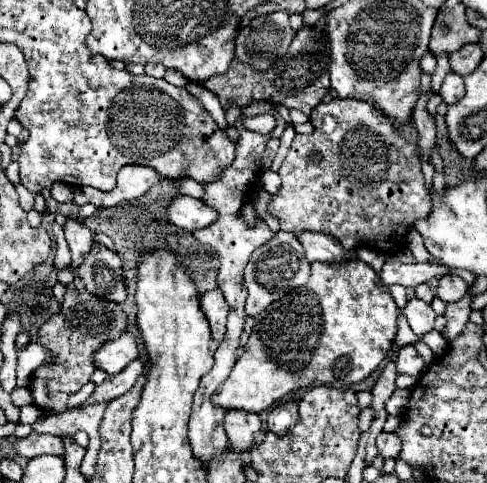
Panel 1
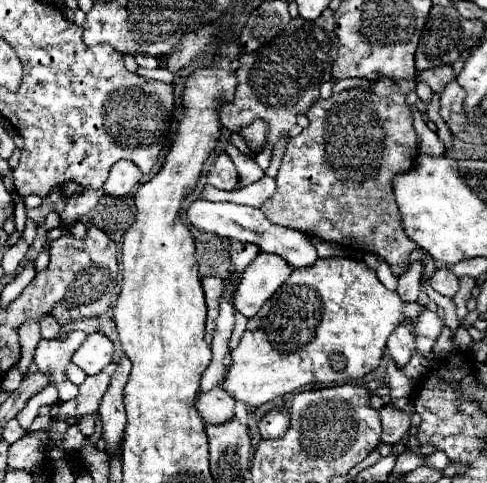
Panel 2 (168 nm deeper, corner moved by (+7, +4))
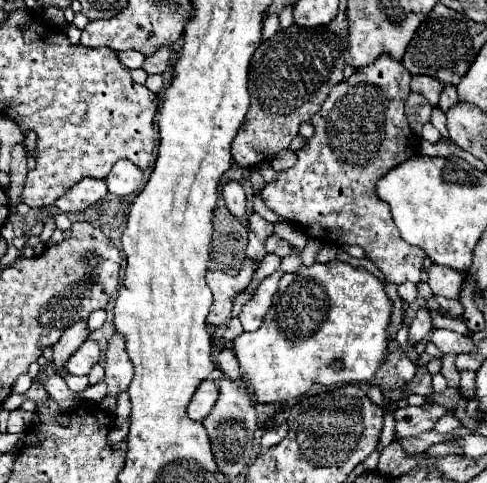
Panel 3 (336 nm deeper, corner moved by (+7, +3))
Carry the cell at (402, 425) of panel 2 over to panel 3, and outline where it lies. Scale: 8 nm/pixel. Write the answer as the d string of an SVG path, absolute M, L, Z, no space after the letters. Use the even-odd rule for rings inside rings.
M426 403L422 407L406 407L406 409L396 409L394 417L396 417L396 435L402 437L412 437L412 435L420 435L424 431L430 431L434 427L434 423L442 417L450 413L450 409L446 409L440 403Z

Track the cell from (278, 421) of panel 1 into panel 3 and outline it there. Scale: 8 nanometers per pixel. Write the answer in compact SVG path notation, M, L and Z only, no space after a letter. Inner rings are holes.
M280 425L280 427L274 427L274 429L266 431L262 441L260 441L260 447L262 449L270 449L270 447L278 445L286 437L286 433L288 433L288 425Z

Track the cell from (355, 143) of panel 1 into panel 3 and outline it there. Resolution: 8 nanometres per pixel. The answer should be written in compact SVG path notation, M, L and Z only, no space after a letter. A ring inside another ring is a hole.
M380 55L372 65L358 69L352 77L338 83L328 99L324 101L322 109L312 117L312 125L316 133L308 143L296 151L298 161L294 167L280 173L276 183L268 183L262 191L262 201L280 217L298 225L308 237L314 237L322 243L338 243L344 241L348 245L358 245L366 251L366 257L376 263L376 267L386 275L388 281L394 283L420 283L420 271L424 261L424 251L418 247L408 247L400 239L396 225L392 221L390 207L376 199L376 181L384 177L392 167L400 161L416 155L418 137L412 133L406 117L404 117L404 101L410 95L410 79L412 75L404 69L404 65L390 55Z

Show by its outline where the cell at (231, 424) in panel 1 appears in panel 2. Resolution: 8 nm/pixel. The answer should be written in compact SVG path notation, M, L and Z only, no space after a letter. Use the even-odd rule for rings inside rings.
M216 386L216 390L210 390L208 394L198 394L196 398L196 410L206 424L222 424L232 420L234 404L236 402L228 398L228 394L224 394L220 386Z

